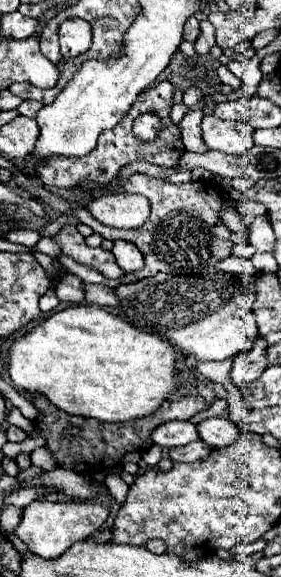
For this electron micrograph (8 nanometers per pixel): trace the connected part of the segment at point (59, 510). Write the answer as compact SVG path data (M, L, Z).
M30 502L22 510L22 522L16 528L16 536L30 548L32 554L46 560L60 558L76 542L86 540L102 528L108 510L96 502Z

